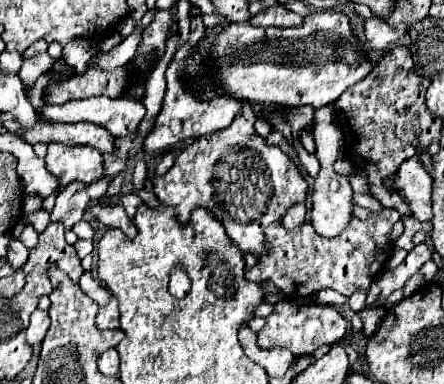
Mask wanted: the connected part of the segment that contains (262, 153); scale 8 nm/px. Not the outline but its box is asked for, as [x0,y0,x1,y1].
[154,101,308,255]

